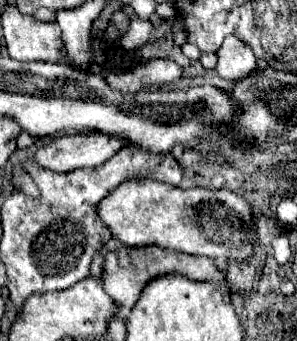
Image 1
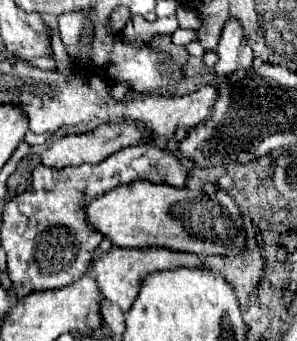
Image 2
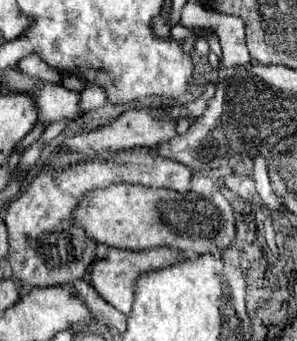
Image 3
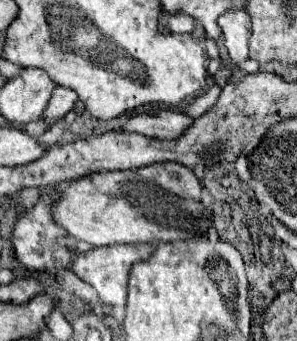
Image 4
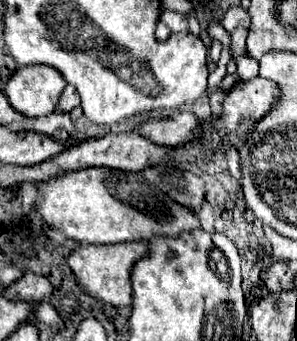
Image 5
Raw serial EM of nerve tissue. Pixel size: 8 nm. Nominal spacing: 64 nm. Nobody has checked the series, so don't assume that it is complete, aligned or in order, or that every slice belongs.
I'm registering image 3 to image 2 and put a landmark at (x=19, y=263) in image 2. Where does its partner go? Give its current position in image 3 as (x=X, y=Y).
(x=19, y=261)

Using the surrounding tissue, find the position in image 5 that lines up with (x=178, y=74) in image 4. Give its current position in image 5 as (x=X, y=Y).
(x=178, y=74)

